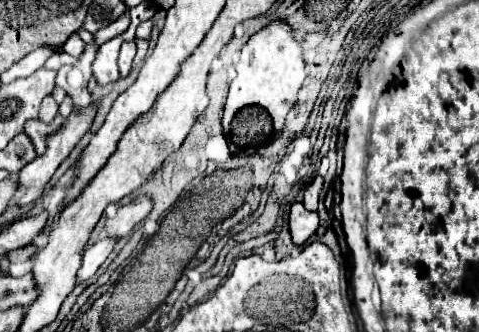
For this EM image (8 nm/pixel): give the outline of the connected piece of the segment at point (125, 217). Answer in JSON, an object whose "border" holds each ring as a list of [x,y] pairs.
{"border":[[[139,196],[127,206],[121,206],[115,214],[115,218],[105,218],[103,232],[111,238],[123,238],[127,236],[147,214],[151,212],[151,200],[147,196]]]}

